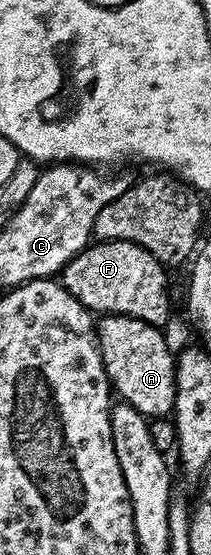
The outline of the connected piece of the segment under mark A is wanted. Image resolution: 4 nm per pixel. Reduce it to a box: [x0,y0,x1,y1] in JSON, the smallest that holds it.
[96,314,176,420]

